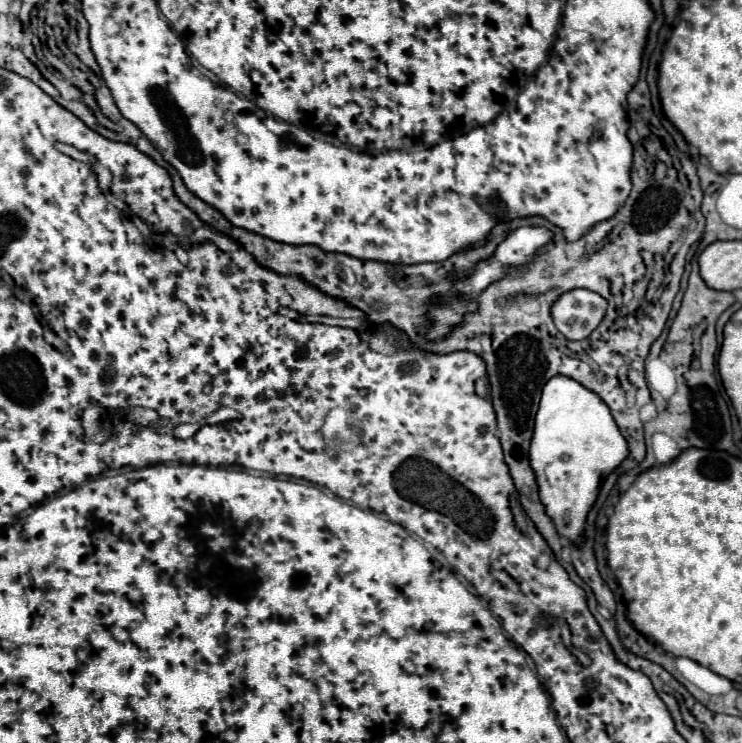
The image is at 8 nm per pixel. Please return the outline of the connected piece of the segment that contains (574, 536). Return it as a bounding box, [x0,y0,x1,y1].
[529,376,627,544]

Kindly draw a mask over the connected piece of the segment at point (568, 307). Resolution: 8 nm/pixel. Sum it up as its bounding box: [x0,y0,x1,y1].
[551,288,607,340]

